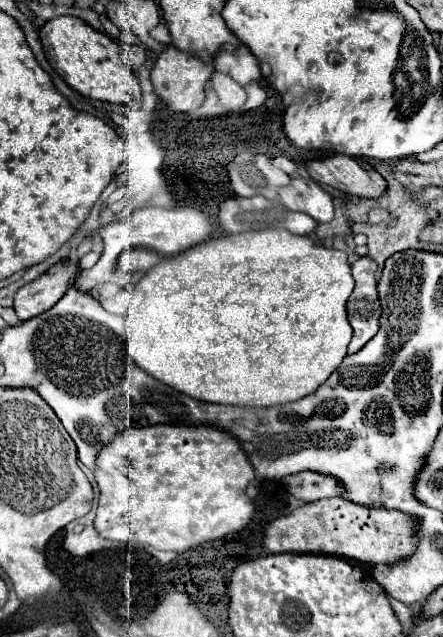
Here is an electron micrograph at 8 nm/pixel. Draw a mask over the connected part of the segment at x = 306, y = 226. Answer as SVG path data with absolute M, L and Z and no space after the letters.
M288 211L282 225L284 225L290 233L294 233L294 235L310 235L310 233L316 229L318 223L316 223L310 215Z

